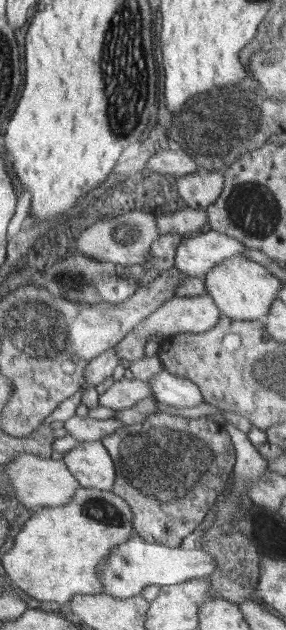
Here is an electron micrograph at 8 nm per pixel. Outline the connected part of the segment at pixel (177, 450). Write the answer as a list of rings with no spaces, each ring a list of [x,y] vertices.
[[[166,412],[151,413],[146,420],[122,428],[117,433],[101,439],[102,444],[111,455],[117,478],[111,492],[122,497],[133,510],[133,526],[138,529],[146,541],[166,541],[165,545],[179,547],[190,533],[206,521],[206,513],[214,509],[230,473],[236,465],[236,447],[225,424],[210,421],[205,416],[188,419]]]

